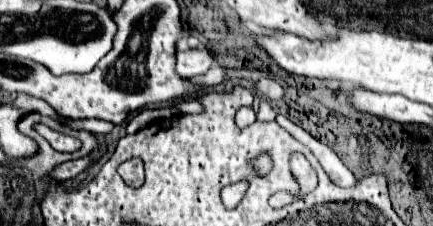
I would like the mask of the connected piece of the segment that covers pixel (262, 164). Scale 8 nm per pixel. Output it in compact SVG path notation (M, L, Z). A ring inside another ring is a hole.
M264 154L258 159L255 159L251 167L253 167L253 171L255 171L255 175L257 175L257 177L263 177L263 175L267 175L267 173L271 171L272 165L273 163L270 157Z

